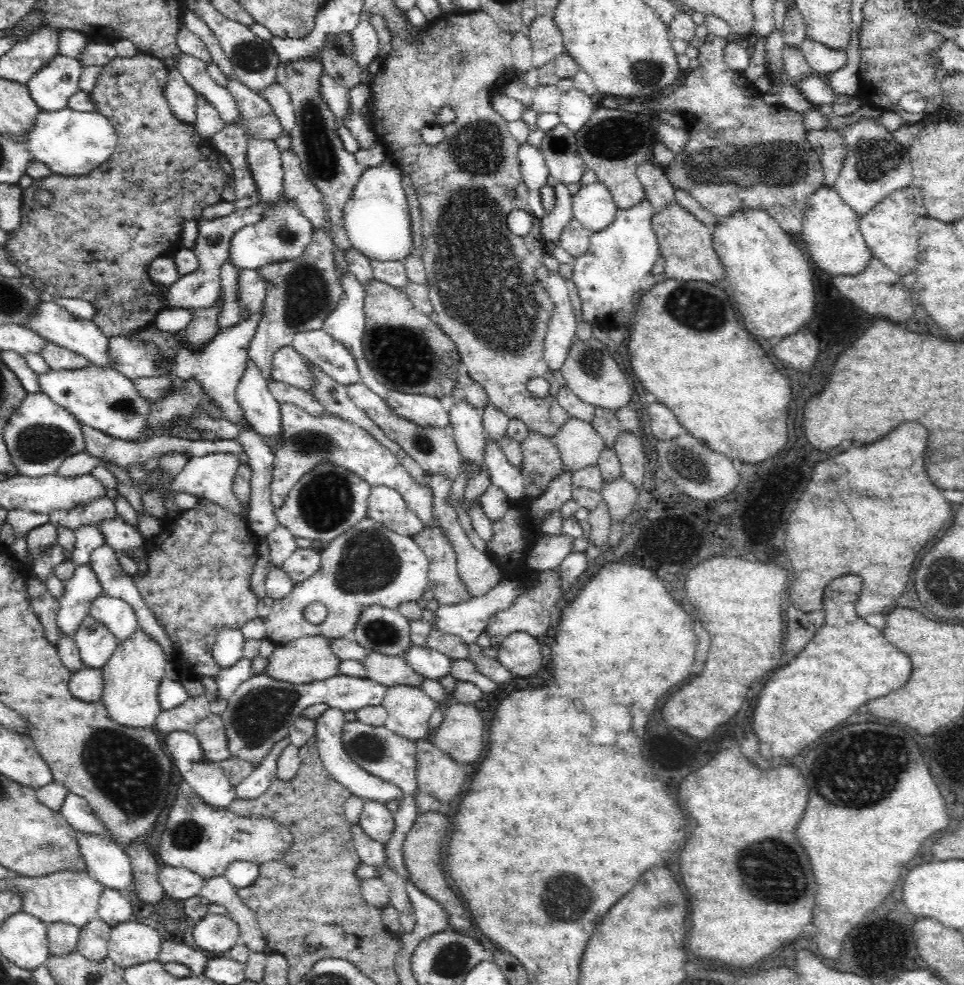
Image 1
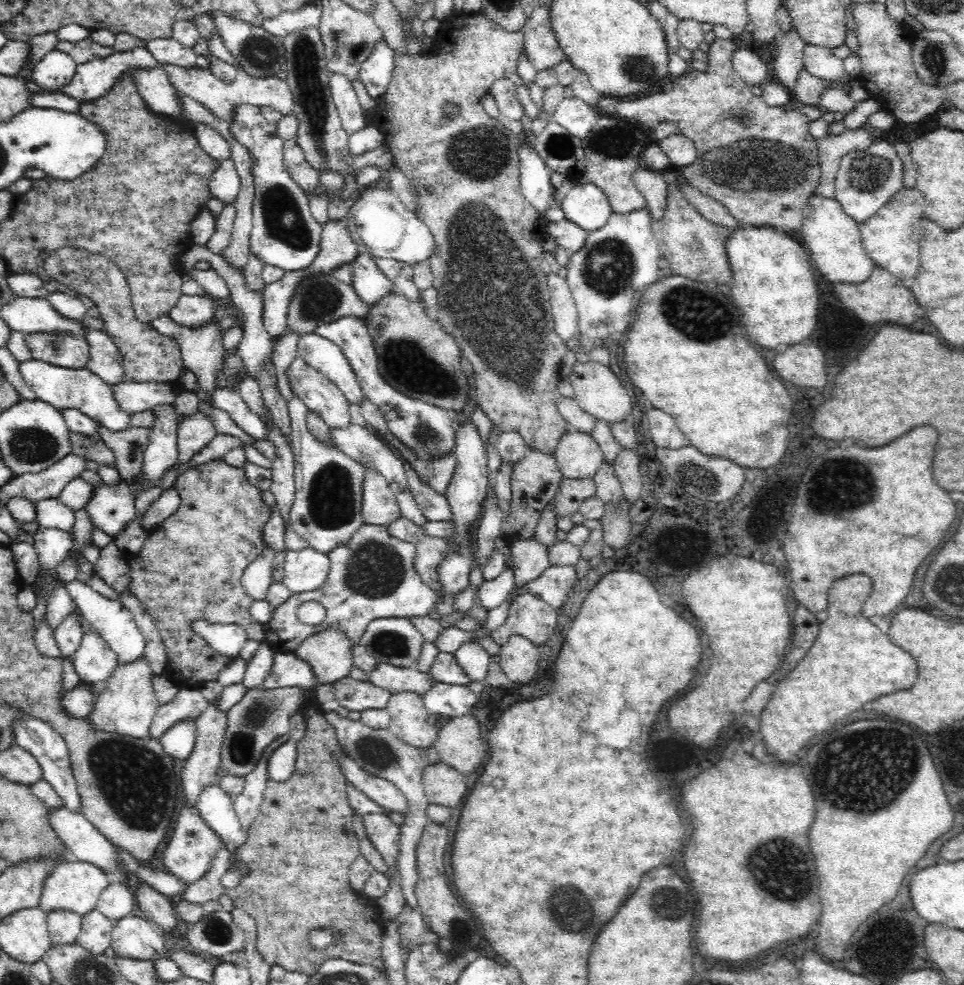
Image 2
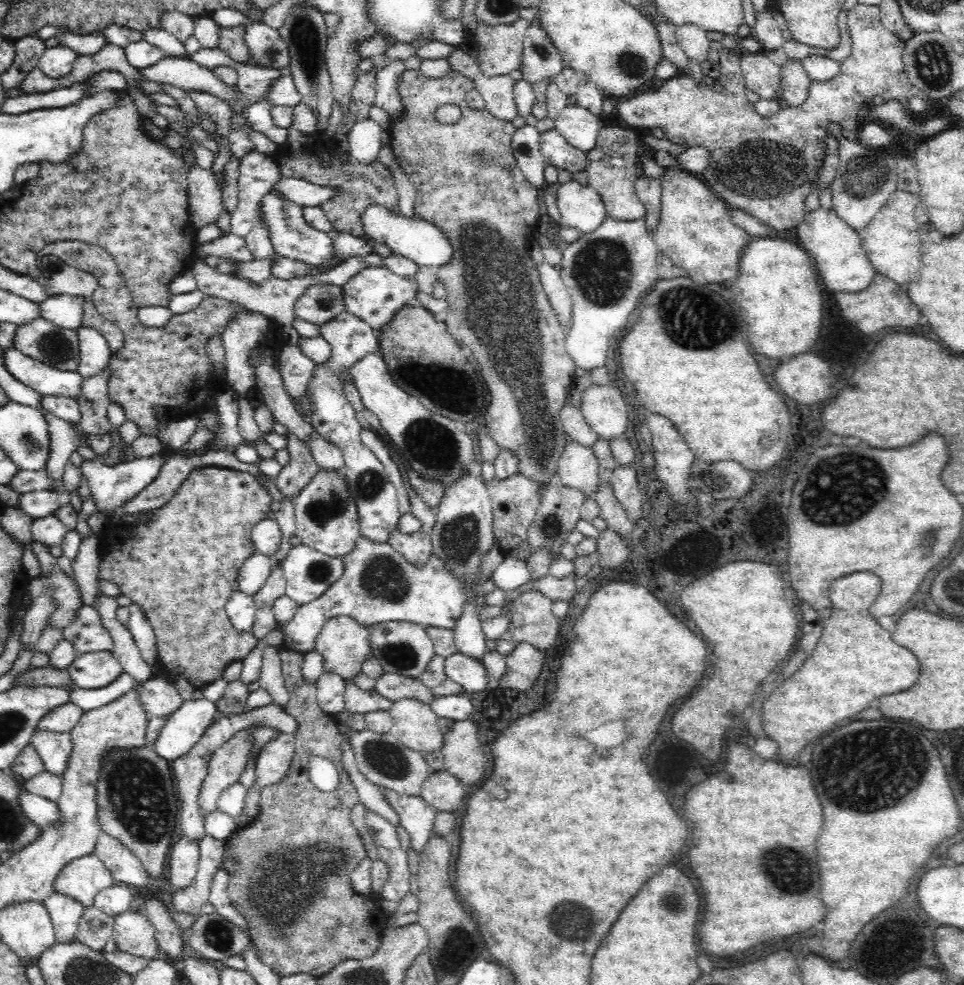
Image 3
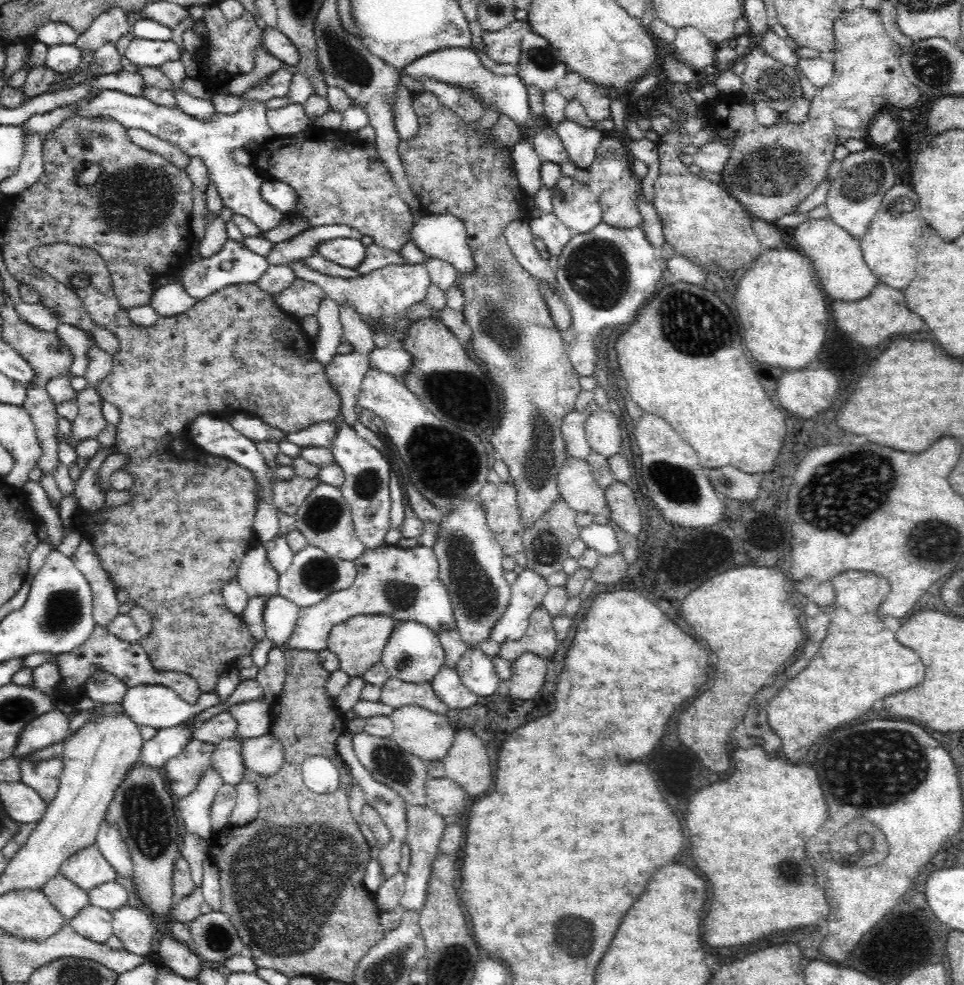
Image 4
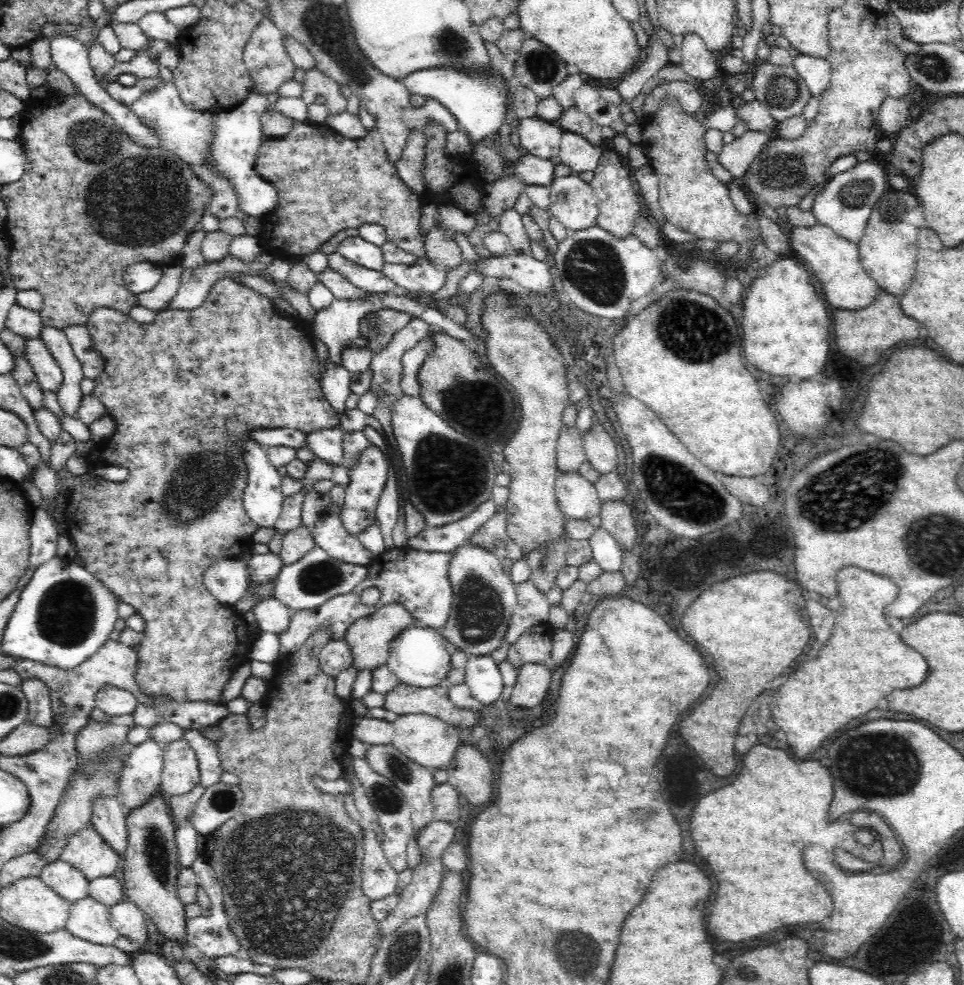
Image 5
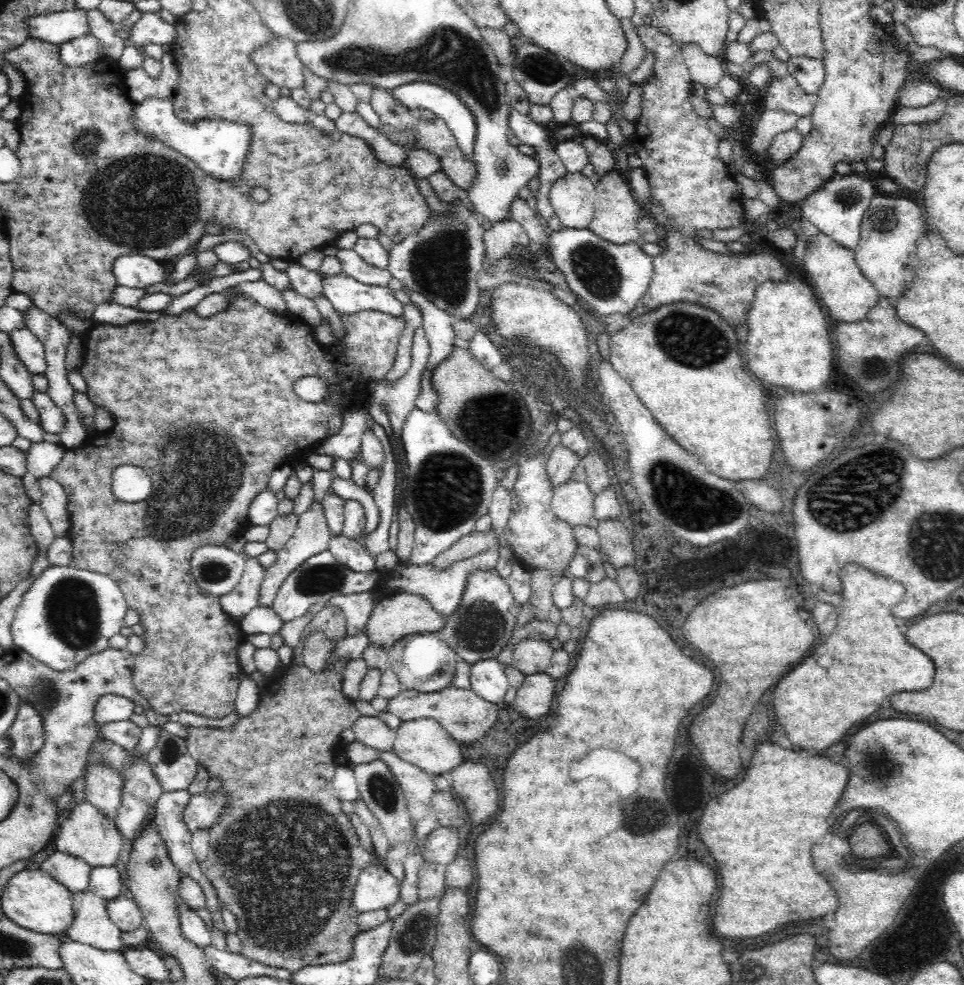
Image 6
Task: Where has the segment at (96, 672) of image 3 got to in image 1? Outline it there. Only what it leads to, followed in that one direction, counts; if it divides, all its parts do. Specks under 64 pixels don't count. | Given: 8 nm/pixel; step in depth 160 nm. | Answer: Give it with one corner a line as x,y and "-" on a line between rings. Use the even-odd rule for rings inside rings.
89,612
73,636
84,667
102,668
117,645
117,638

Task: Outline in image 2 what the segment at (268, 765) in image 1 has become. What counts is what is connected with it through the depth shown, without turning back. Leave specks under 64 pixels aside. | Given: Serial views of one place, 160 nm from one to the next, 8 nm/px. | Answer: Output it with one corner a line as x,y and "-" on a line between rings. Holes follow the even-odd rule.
278,736
276,740
273,740
264,748
262,758
260,758
256,768
245,775
245,784
242,790
240,790
240,794
236,794
232,798
235,813
240,818
239,823
242,825
243,830
248,831
250,824
254,822
254,818
260,810
265,788
269,781
268,760
274,750
284,743
286,739
286,736

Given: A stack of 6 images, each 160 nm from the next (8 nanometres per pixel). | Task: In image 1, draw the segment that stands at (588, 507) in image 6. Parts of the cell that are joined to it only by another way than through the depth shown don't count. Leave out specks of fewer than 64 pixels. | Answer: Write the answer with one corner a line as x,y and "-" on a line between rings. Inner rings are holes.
574,417
568,418
552,439
561,454
563,466
572,473
597,464
605,448
604,439
591,423

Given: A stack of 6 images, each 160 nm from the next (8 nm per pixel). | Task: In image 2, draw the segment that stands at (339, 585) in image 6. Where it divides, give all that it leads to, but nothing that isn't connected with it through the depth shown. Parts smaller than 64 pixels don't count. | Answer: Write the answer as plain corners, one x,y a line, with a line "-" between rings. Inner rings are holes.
304,548
300,551
287,550
285,571
281,581
291,594
316,590
326,580
329,565
329,558
314,548

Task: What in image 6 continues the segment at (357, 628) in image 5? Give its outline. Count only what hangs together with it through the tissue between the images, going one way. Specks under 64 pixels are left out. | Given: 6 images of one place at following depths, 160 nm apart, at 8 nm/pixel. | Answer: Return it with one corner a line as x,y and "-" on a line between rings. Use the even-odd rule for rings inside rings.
395,593
388,597
384,596
375,604
374,610
362,634
368,637
368,646
373,645
387,651
397,640
412,634
425,634
428,632
441,631
444,627
445,618
434,611
432,605
420,595
414,593

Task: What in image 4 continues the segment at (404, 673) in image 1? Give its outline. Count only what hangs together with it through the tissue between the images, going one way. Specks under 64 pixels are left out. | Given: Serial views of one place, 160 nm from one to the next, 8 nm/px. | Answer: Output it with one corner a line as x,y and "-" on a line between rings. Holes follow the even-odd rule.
388,677
381,686
380,702
392,708
414,704
437,714
446,714
449,708
434,693
429,682
408,683
396,677

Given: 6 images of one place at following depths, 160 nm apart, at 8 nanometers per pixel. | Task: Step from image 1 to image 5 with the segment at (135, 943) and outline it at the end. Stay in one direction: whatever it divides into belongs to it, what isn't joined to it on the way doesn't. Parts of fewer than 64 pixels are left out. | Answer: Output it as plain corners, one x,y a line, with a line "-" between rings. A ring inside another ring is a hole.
120,901
109,907
111,912
110,924
118,931
118,936
125,936
144,946
148,940
145,913
138,909
133,901

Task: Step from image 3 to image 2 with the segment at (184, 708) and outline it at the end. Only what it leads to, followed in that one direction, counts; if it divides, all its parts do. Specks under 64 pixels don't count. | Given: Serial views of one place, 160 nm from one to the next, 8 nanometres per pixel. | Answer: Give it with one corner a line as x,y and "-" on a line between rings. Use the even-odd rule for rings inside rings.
190,720
177,722
162,734
159,741
167,754
181,765
186,762
195,747
194,722

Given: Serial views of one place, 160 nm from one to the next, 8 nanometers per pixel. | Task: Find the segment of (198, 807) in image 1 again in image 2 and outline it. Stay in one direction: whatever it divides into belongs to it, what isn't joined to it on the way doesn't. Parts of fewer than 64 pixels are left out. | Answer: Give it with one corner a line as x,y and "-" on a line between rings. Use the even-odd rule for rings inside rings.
184,802
184,806
181,808
178,819
174,824
172,836
170,836
170,840
168,840
165,850
162,852
162,864
179,880
191,885
200,880
210,870
212,859
222,847
226,847
225,842
211,826
208,826
198,808
187,806
187,803

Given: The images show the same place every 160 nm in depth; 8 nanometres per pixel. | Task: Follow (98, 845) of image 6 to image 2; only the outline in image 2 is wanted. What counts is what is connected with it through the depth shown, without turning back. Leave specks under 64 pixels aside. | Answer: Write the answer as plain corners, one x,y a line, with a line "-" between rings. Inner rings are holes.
88,861
59,862
52,868
50,875
46,876
40,894
40,902
36,907
42,909
46,914
48,911
60,909
60,911
78,913
79,917
83,917
96,909
98,897
106,886
108,886
108,879
100,867
88,863

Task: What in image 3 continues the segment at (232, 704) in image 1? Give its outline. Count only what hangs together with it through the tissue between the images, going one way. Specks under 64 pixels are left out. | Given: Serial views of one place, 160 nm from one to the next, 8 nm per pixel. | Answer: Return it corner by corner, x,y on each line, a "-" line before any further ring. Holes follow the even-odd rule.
262,643
262,664
259,674
259,683
264,687
271,696
271,703
285,708
290,700
284,677
282,677
279,665
279,649
-
353,679
344,680
343,697
345,709
352,714
387,711
392,706
391,700
383,698
375,688
362,690
-
254,722
246,728
240,728
214,752
198,797
198,804
203,816
216,808
220,794
228,786
239,782
239,778
248,764
253,745
253,732
266,727
269,726
263,722

